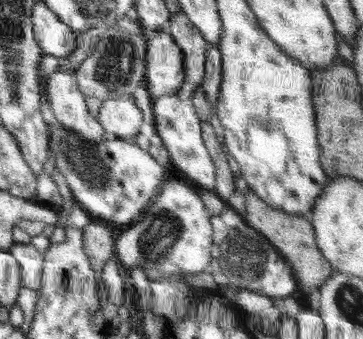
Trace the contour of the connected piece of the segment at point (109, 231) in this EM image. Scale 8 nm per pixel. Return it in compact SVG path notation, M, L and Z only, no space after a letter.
M92 221L83 228L84 253L89 257L91 268L95 273L102 307L108 305L109 300L104 280L102 280L102 267L106 265L110 256L114 256L117 231L117 228L109 228L102 223Z

